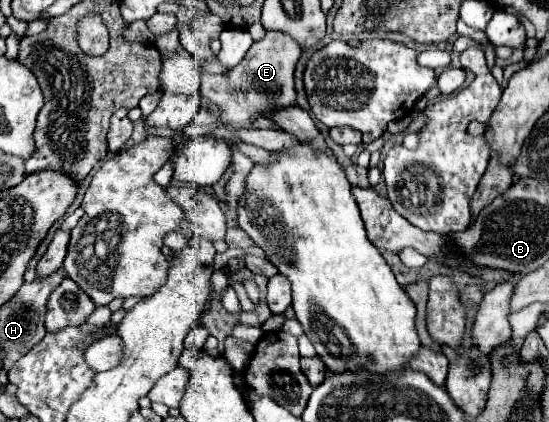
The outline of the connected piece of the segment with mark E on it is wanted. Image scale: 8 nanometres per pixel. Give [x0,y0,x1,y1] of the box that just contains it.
[201,30,301,122]

